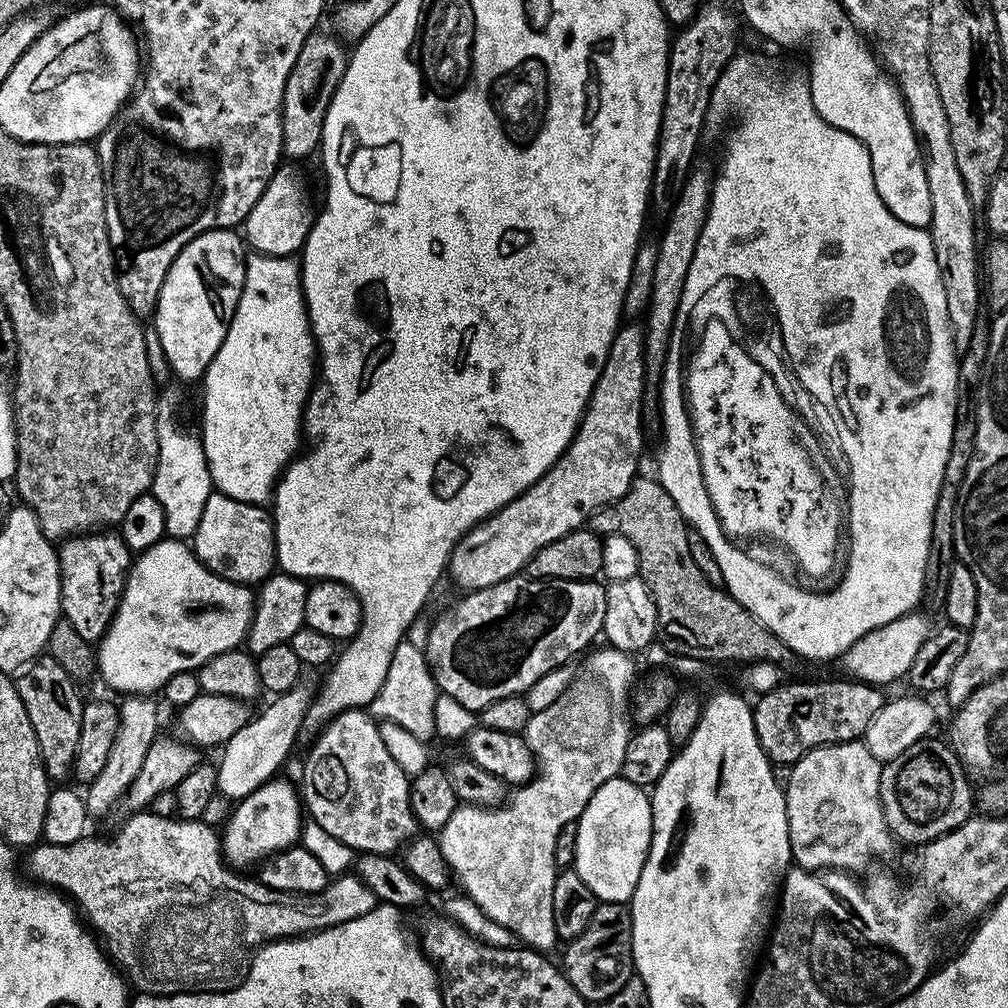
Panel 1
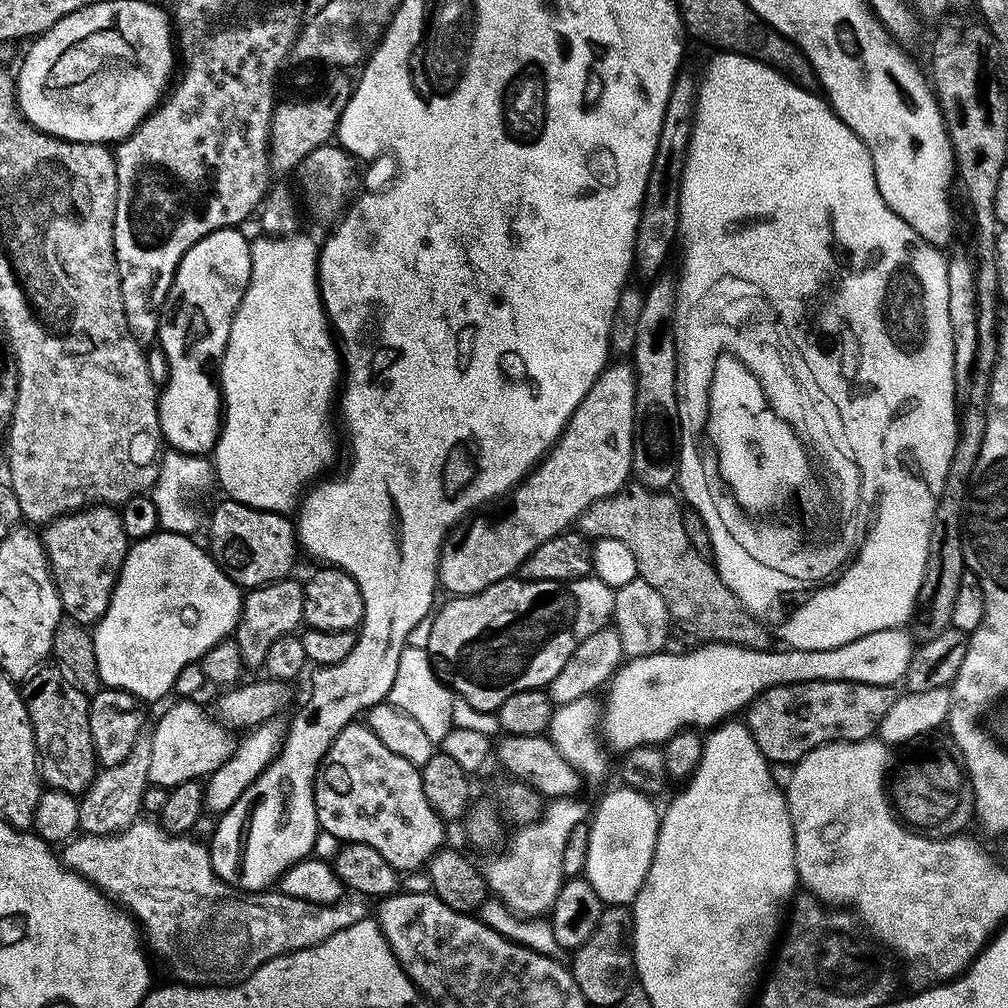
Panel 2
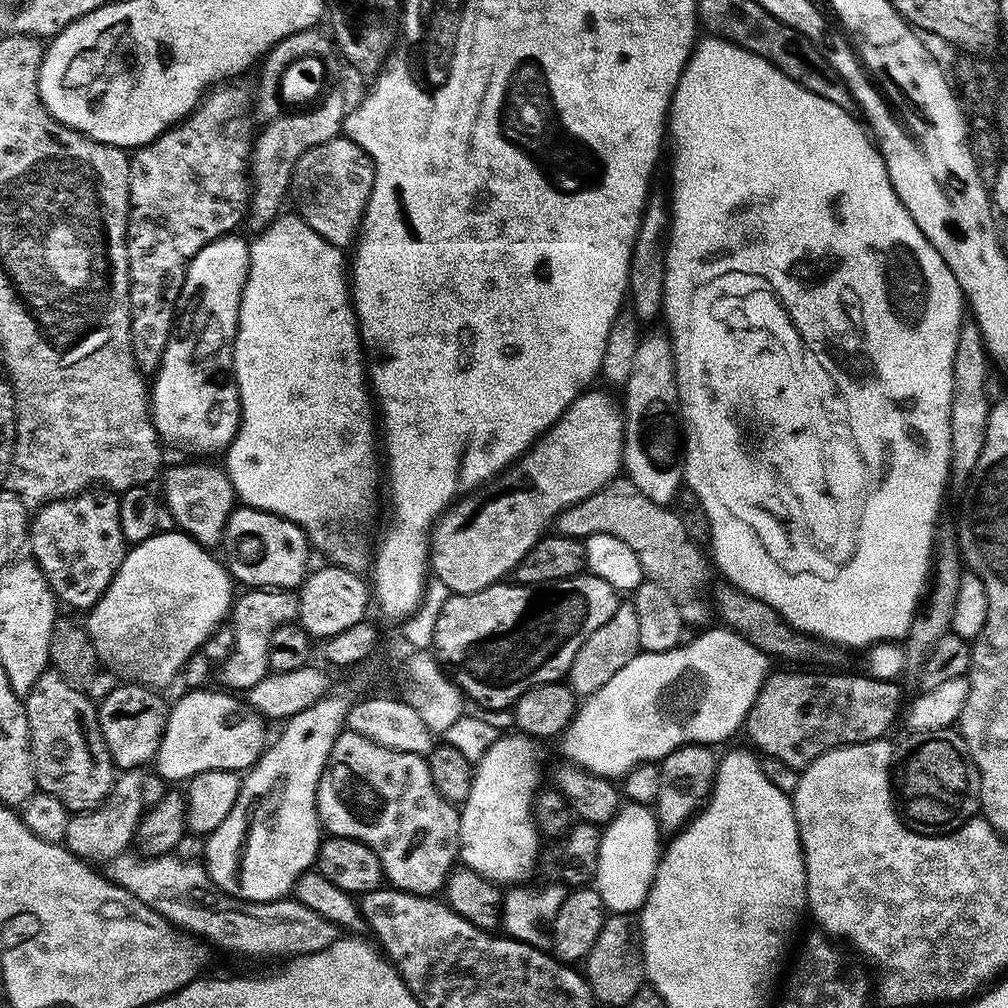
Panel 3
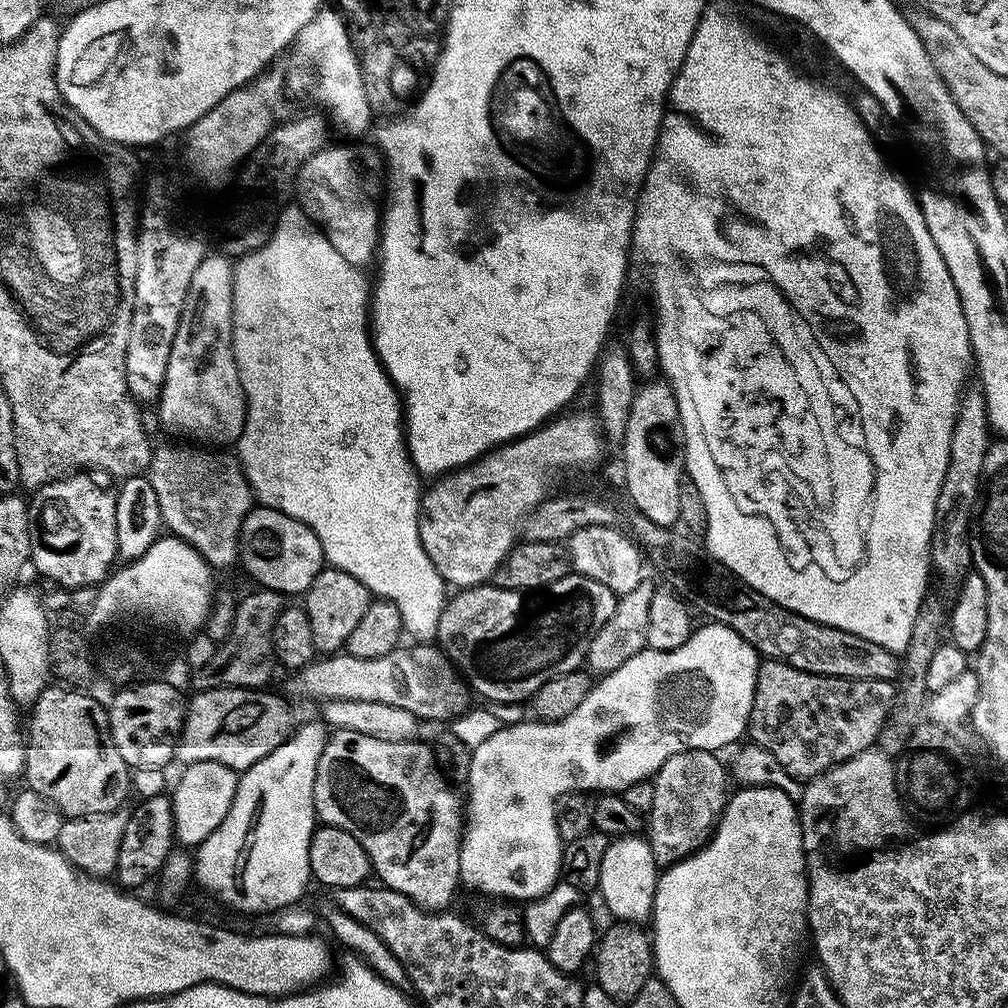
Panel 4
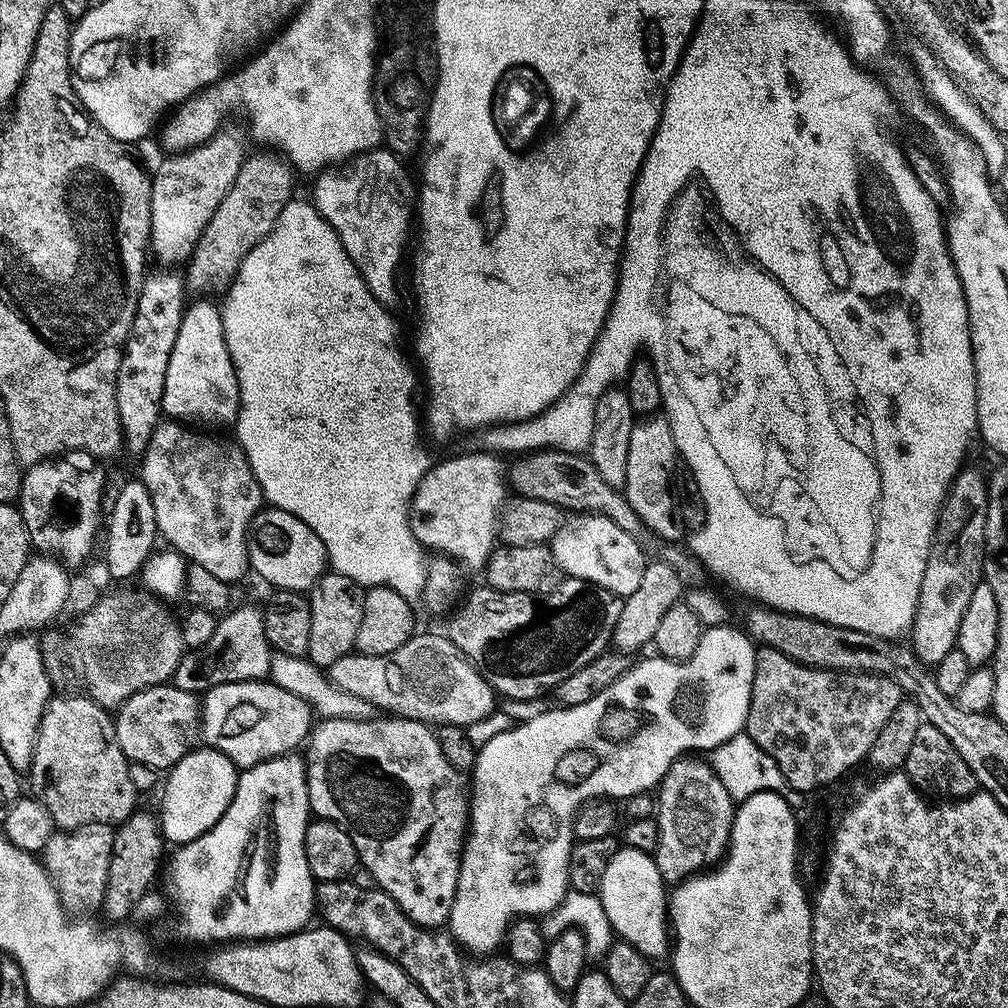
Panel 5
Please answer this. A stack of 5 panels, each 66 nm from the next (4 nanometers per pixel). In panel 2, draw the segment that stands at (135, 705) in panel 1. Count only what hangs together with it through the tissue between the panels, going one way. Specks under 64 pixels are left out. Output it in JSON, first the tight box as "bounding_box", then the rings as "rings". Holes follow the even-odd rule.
{"bounding_box":[79,736,151,836],"rings":[[[141,736],[130,755],[116,766],[103,767],[79,799],[79,831],[89,836],[114,836],[141,815],[143,792],[149,785],[151,739]]]}

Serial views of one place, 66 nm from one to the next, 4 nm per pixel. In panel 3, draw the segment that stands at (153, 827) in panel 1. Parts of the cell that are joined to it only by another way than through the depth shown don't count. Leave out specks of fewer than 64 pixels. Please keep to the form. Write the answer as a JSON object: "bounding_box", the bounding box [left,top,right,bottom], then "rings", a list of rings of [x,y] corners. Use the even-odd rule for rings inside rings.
{"bounding_box":[106,854,342,958],"rings":[[[125,854],[112,859],[107,868],[106,872],[112,883],[130,890],[134,898],[138,898],[148,908],[153,908],[159,916],[165,916],[177,929],[203,938],[209,945],[217,944],[228,952],[237,952],[240,956],[284,956],[283,958],[309,956],[312,952],[326,950],[326,946],[330,946],[342,936],[339,924],[322,918],[322,914],[310,910],[310,906],[302,906],[302,902],[298,902],[295,898],[270,902],[250,902],[234,898],[218,888],[208,877],[203,863],[195,864],[192,860],[179,860],[176,854],[147,858],[141,858],[136,854]]]}

